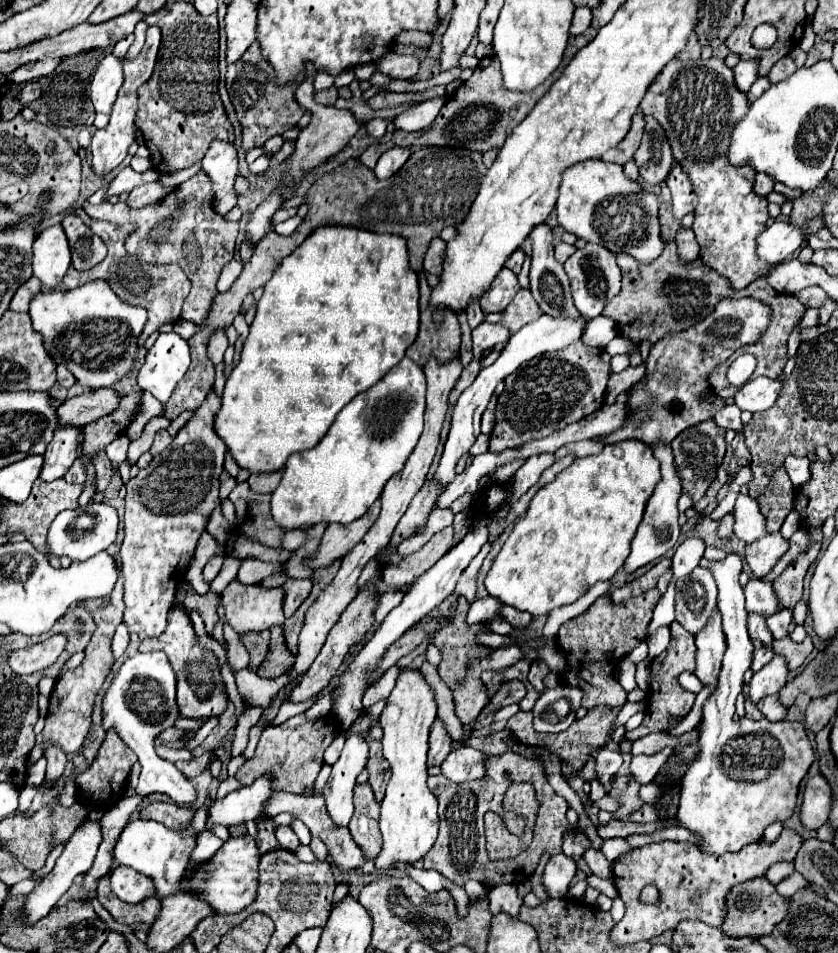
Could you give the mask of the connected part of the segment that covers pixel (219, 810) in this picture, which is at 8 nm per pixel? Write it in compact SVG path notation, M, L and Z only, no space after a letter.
M264 775L256 779L250 787L242 787L240 791L228 793L224 799L212 805L208 817L212 817L214 823L226 825L226 827L256 819L258 815L262 815L262 807L272 793L270 781L272 779Z

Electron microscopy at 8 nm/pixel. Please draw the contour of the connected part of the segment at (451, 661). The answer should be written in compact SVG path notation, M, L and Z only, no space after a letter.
M460 597L458 613L452 619L452 625L444 627L434 637L434 645L442 653L442 663L438 667L438 673L450 689L456 689L462 683L462 679L466 675L466 667L472 659L490 655L488 647L482 647L476 643L476 633L486 631L484 625L478 623L478 625L468 627L464 621L468 607L470 607L468 601L464 597Z

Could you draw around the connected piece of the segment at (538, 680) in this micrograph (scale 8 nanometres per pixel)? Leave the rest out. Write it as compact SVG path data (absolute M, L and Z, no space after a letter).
M540 659L532 661L528 681L532 683L532 687L534 687L538 693L542 693L542 691L546 689L546 685L544 685L544 677L546 677L548 673L550 673L550 667L548 667L544 661L540 661Z

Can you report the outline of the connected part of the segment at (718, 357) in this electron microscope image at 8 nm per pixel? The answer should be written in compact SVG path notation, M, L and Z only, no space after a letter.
M752 297L744 299L722 299L712 315L700 321L696 327L666 335L660 339L648 355L646 377L630 389L630 407L632 415L626 425L604 437L604 443L620 443L628 439L642 441L646 445L664 439L670 443L684 429L712 419L712 415L724 407L724 399L706 401L706 395L712 395L708 385L708 373L726 361L736 349L752 343L750 339L760 339L764 329L768 327L770 307Z

